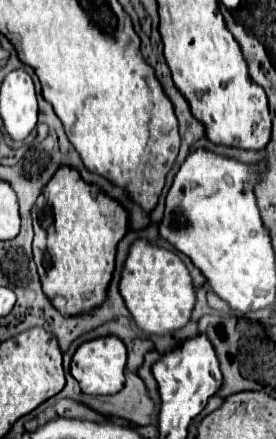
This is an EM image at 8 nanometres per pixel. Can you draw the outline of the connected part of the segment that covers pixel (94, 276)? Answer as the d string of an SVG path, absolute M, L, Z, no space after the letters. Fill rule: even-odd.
M61 167L53 179L45 185L43 195L47 197L51 209L53 209L53 227L47 235L47 255L49 263L37 263L37 271L41 277L43 293L51 301L51 305L61 315L83 315L107 299L107 287L113 277L115 269L115 249L121 237L127 233L127 211L107 195L103 195L95 185L89 185L81 179L81 175L71 167Z

